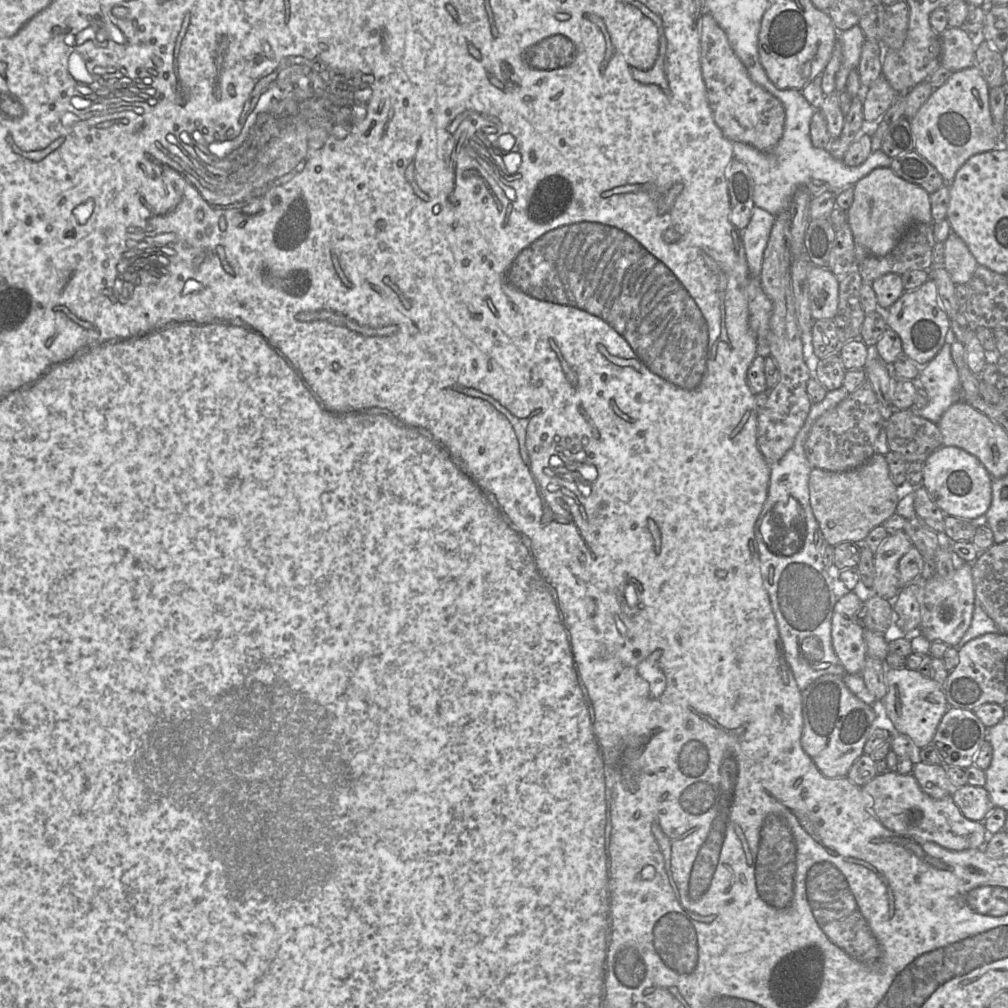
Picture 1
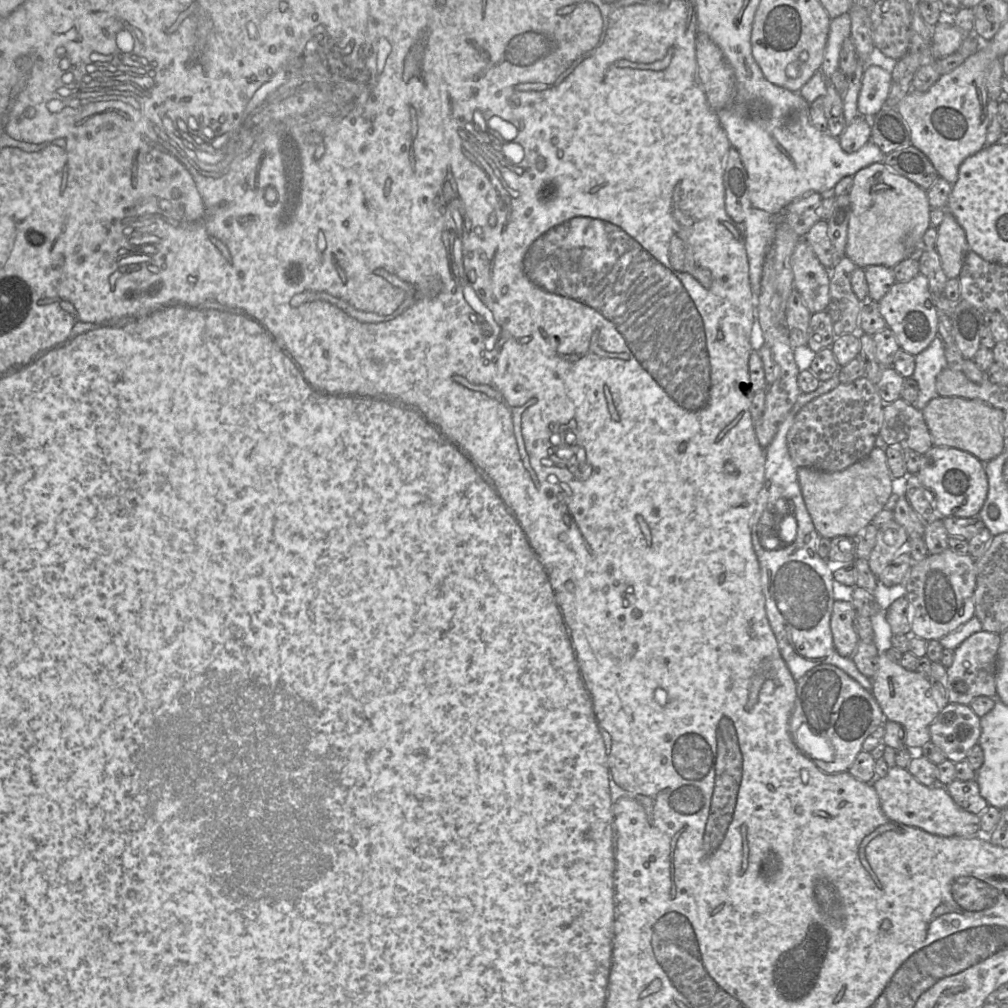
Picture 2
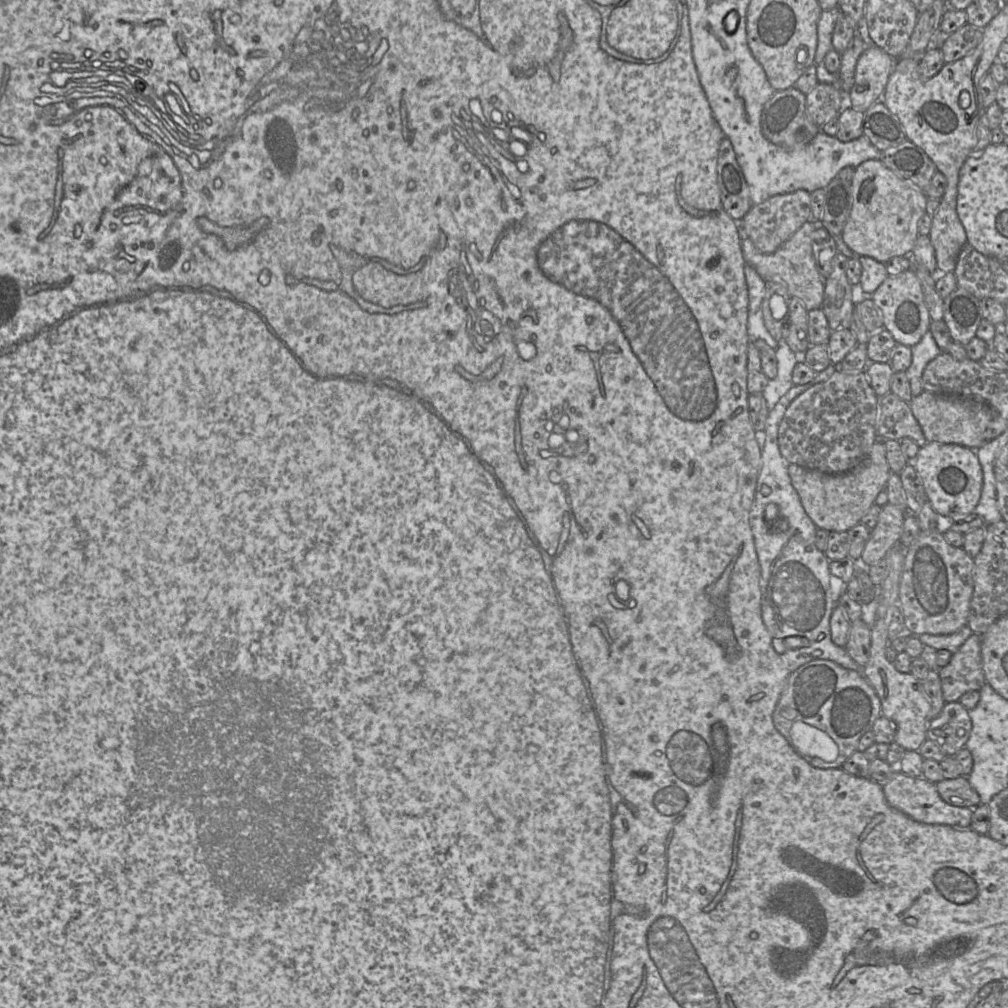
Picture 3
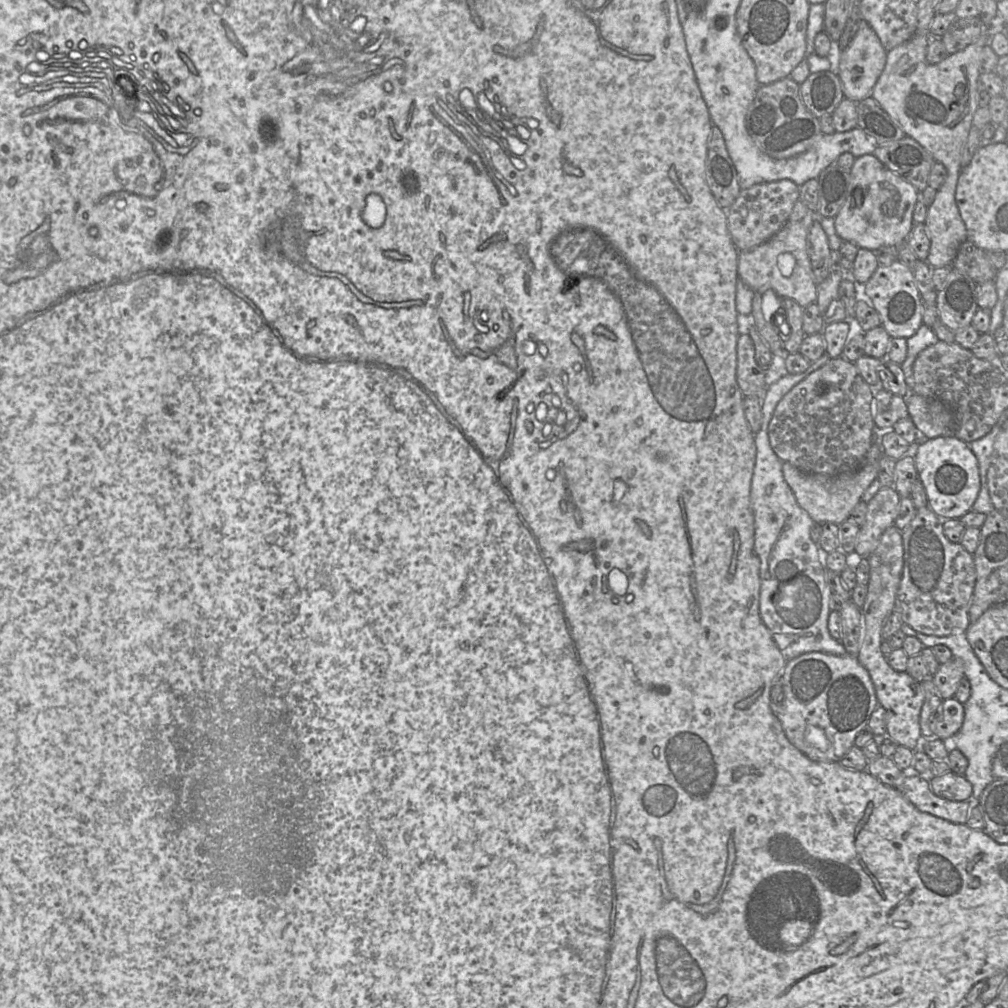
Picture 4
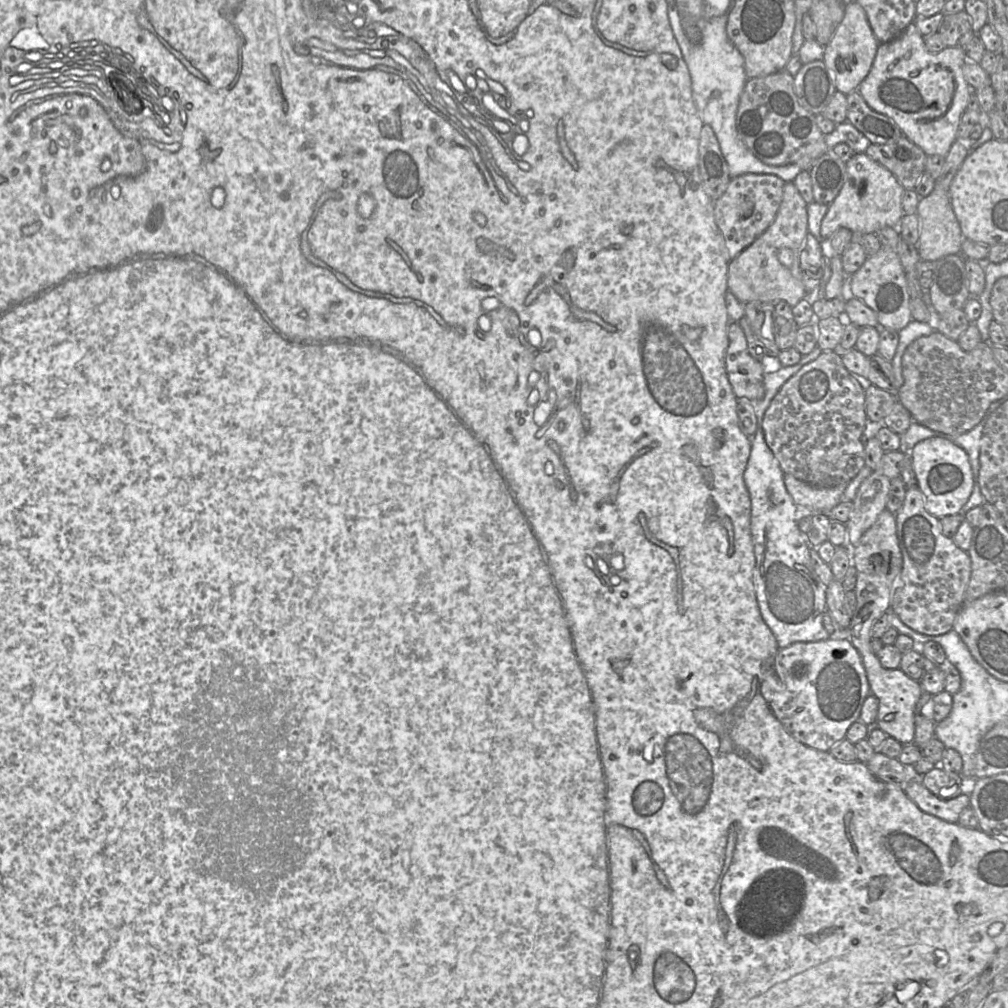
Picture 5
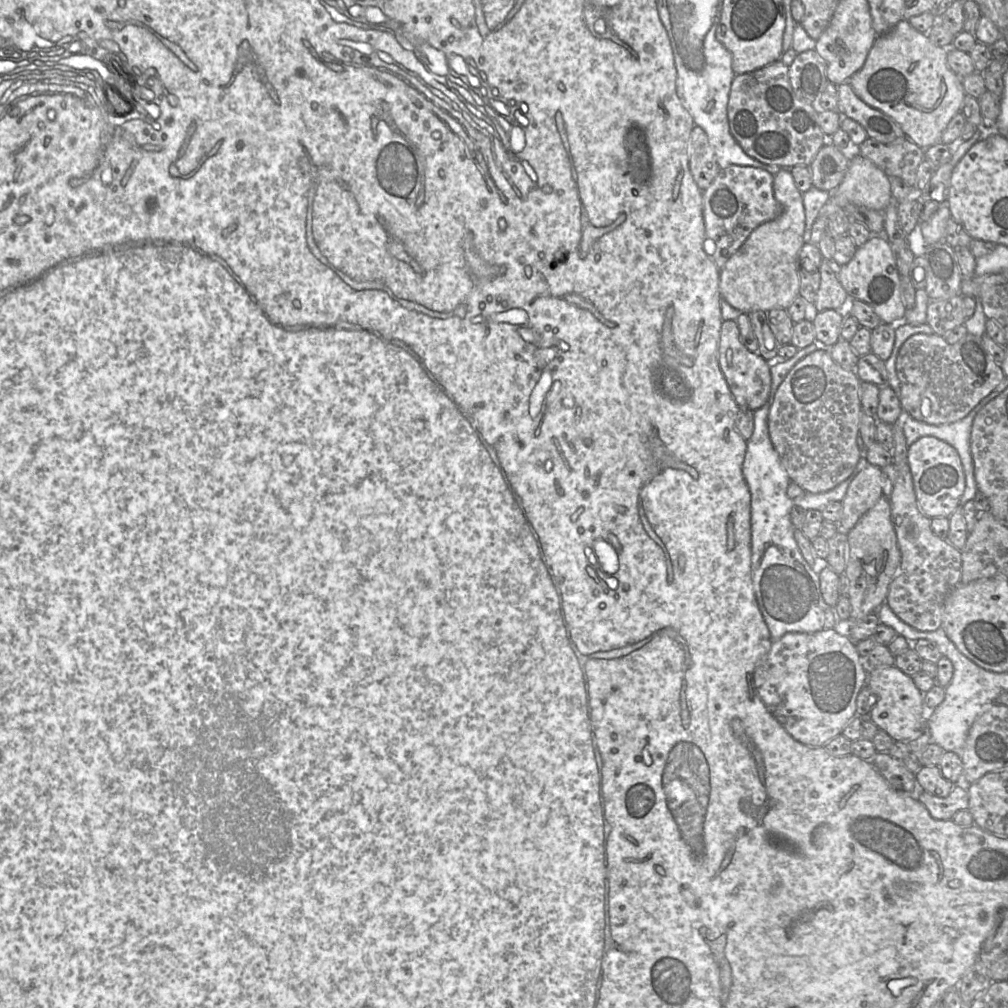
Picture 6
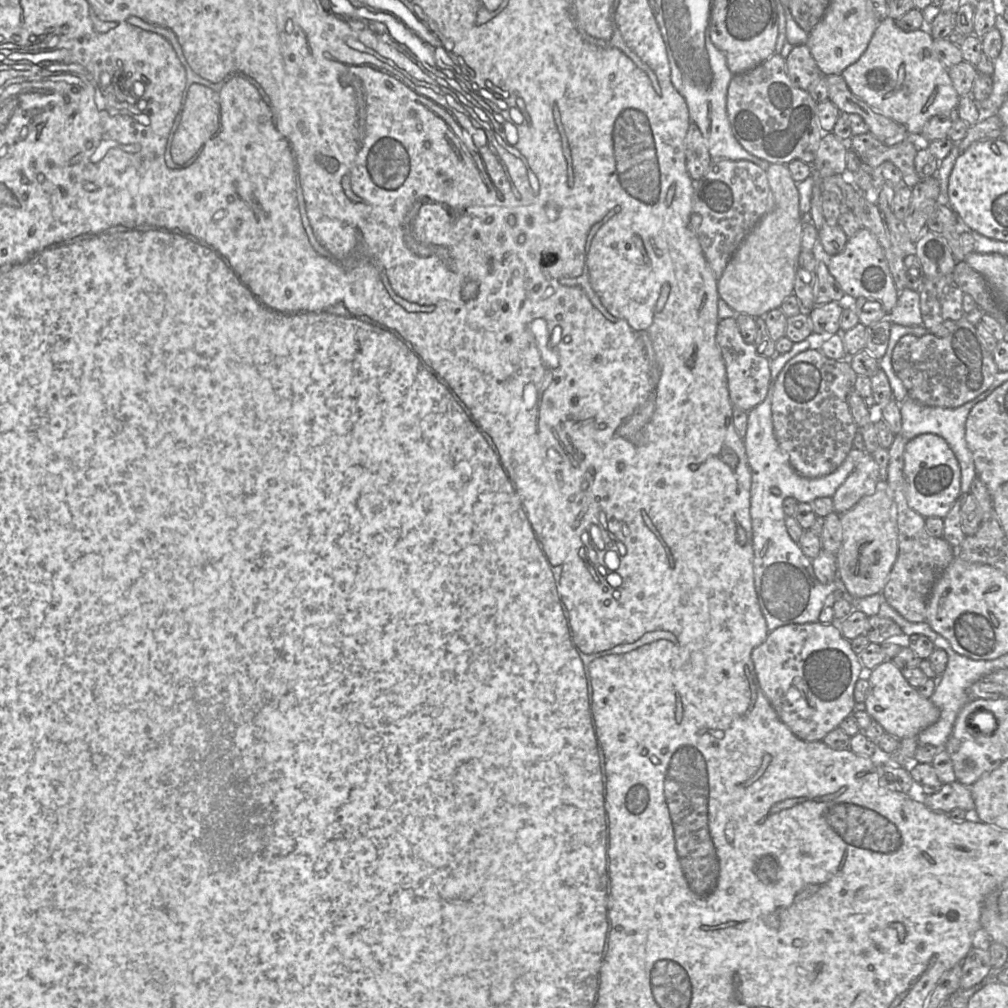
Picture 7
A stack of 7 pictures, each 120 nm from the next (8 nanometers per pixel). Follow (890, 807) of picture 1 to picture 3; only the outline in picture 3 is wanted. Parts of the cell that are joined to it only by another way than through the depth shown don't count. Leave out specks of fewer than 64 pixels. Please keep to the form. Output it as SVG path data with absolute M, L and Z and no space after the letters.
M897 770L893 777L882 786L885 798L894 809L913 820L924 824L949 825L955 828L969 828L974 808L958 807L945 802L938 793L936 783L924 777L911 777Z

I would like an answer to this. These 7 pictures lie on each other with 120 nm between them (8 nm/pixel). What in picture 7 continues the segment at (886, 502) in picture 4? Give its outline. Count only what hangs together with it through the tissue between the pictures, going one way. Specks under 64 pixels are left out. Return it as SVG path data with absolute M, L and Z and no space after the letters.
M866 453L832 496L833 512L841 515L862 497L873 494L879 480L879 467L872 455Z

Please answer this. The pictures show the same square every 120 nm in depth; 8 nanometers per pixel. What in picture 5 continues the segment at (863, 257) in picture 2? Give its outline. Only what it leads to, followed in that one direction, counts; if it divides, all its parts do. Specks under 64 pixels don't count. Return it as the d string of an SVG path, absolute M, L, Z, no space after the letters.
M865 152L854 153L846 162L844 184L822 220L820 228L822 239L827 244L827 240L841 227L848 228L855 234L876 233L884 227L898 227L904 215L902 208L904 189L888 169Z

